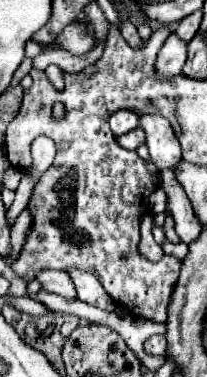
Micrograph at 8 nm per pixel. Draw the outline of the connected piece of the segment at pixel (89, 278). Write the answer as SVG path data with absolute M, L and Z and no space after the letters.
M71 268L69 272L75 288L77 288L77 294L79 294L79 300L87 302L87 304L93 304L101 310L107 310L107 312L115 312L115 302L109 298L109 294L101 288L97 276L93 272L83 272L79 268Z

